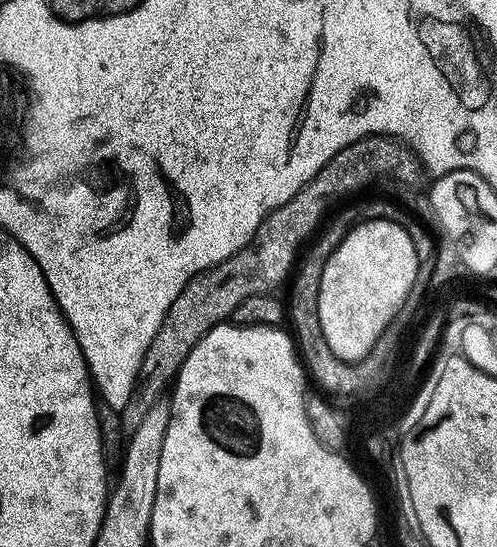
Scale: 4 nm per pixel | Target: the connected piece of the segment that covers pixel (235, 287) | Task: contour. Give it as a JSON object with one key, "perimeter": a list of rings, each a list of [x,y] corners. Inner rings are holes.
{"perimeter":[[[375,136],[361,138],[348,148],[338,149],[332,160],[322,163],[303,190],[292,194],[289,200],[261,222],[260,228],[250,237],[245,248],[220,265],[213,266],[211,270],[198,274],[182,289],[180,296],[172,300],[172,308],[168,308],[152,344],[148,344],[148,352],[144,352],[132,396],[120,412],[123,431],[135,430],[140,420],[144,420],[148,408],[152,408],[152,404],[156,404],[165,395],[162,394],[165,390],[167,393],[168,385],[177,378],[178,370],[184,364],[188,352],[192,352],[194,345],[213,326],[223,325],[234,310],[240,308],[244,300],[248,300],[248,296],[277,291],[277,286],[282,281],[283,285],[291,277],[300,251],[307,245],[311,235],[323,225],[331,207],[341,203],[347,196],[365,191],[362,190],[365,186],[370,186],[381,178],[383,184],[391,190],[389,193],[417,214],[419,219],[431,217],[428,175],[423,170],[418,155],[406,143],[389,136]]]}

